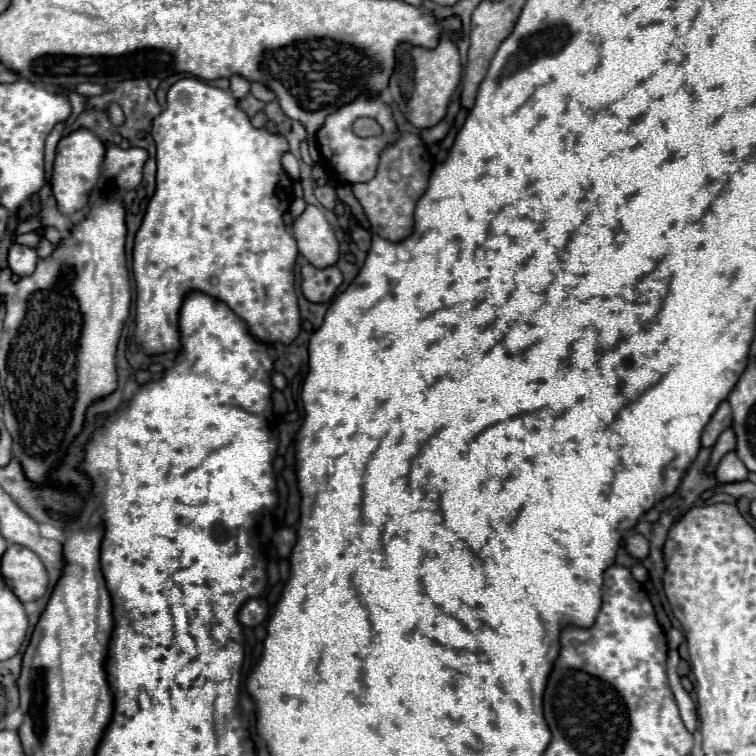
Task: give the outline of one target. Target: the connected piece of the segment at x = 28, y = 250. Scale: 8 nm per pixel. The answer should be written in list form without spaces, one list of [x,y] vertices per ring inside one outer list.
[[[14,243],[10,247],[10,253],[8,253],[8,267],[12,269],[12,273],[24,277],[24,275],[30,275],[34,271],[38,263],[38,255],[32,247],[28,245],[20,245],[20,243]]]

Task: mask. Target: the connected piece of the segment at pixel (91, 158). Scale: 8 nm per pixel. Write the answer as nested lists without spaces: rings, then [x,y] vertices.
[[[88,129],[72,131],[70,135],[62,137],[56,149],[54,171],[52,171],[52,193],[60,213],[72,215],[88,205],[90,193],[96,189],[100,179],[100,165],[104,159],[104,143],[92,135]]]

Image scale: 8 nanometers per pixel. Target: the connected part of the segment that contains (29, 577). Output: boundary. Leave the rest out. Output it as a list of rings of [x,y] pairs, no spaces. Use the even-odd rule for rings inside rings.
[[[10,545],[2,555],[2,577],[22,603],[42,597],[48,587],[48,575],[38,555],[20,545]]]

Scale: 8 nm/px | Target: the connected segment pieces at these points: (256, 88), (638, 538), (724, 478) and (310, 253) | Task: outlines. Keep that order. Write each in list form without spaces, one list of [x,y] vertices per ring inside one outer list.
[[[252,83],[252,95],[256,97],[256,99],[260,99],[260,101],[264,101],[264,103],[270,103],[270,101],[274,101],[276,97],[274,97],[274,93],[272,91],[268,91],[264,85],[260,85],[260,83]]]
[[[632,535],[632,537],[626,539],[626,551],[628,551],[634,559],[642,561],[642,559],[648,557],[650,547],[648,547],[648,541],[646,541],[642,535]]]
[[[730,451],[719,462],[715,471],[716,478],[720,483],[734,483],[734,481],[744,481],[748,477],[748,469],[744,463],[736,457],[734,451]]]
[[[306,205],[304,213],[292,223],[292,237],[298,243],[298,253],[314,267],[328,267],[338,261],[336,235],[318,207]]]

